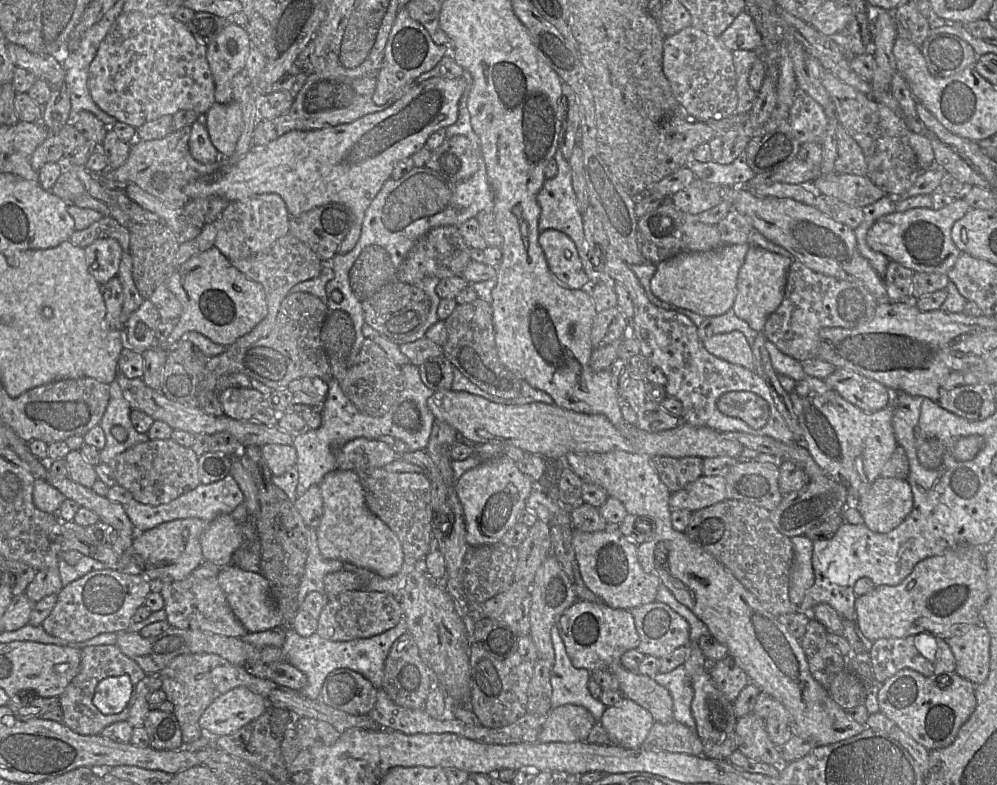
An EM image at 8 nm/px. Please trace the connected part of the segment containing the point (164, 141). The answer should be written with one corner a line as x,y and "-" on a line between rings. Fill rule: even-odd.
185,126
161,139
149,141
136,139
130,144
129,157
122,166
116,169
108,168
104,173
96,175
102,175
102,177
108,177
121,182
132,182
142,190
169,203
171,206
184,206
190,199
184,194
183,188
189,182
211,175
220,168
220,161
218,163
201,163
192,157
188,145
190,135
191,127

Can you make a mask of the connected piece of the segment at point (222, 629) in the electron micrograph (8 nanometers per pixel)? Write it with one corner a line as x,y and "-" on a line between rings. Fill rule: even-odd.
192,575
181,581
161,581
157,590
164,599
170,627
211,632
226,637
243,637
248,633
231,610
217,577
196,578

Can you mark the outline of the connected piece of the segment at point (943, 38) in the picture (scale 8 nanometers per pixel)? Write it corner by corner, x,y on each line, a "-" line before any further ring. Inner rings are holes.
932,28
920,47
930,73
935,77
948,77
975,64
979,57
973,48
958,36
939,33

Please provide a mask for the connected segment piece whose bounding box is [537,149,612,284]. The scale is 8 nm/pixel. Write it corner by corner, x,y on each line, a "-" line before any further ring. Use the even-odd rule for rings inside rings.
560,149
555,153
553,160
557,165
557,173
554,178
545,180
541,190
537,194
537,202
541,208
538,228
540,232
547,229
558,230
571,238
575,243
583,269
589,278
590,284
596,284
601,280
612,280
604,272
598,272
595,270
591,256
586,250
587,243
584,237
582,213
579,209
576,194
572,187
571,169
568,161
564,159

